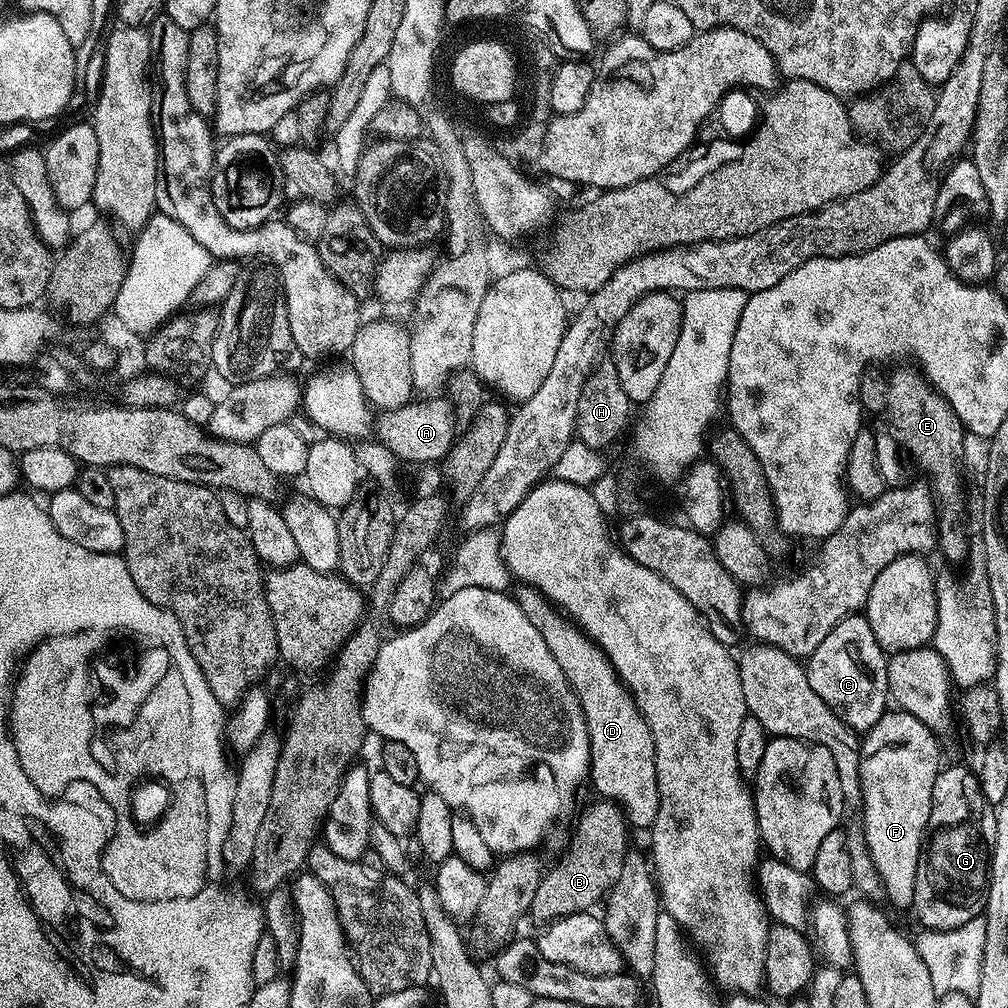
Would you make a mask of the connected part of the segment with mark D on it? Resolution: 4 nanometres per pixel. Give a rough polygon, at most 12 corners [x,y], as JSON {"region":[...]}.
{"region":[[536,587],[520,608],[584,711],[595,795],[633,829],[660,801],[654,738],[600,645]]}

